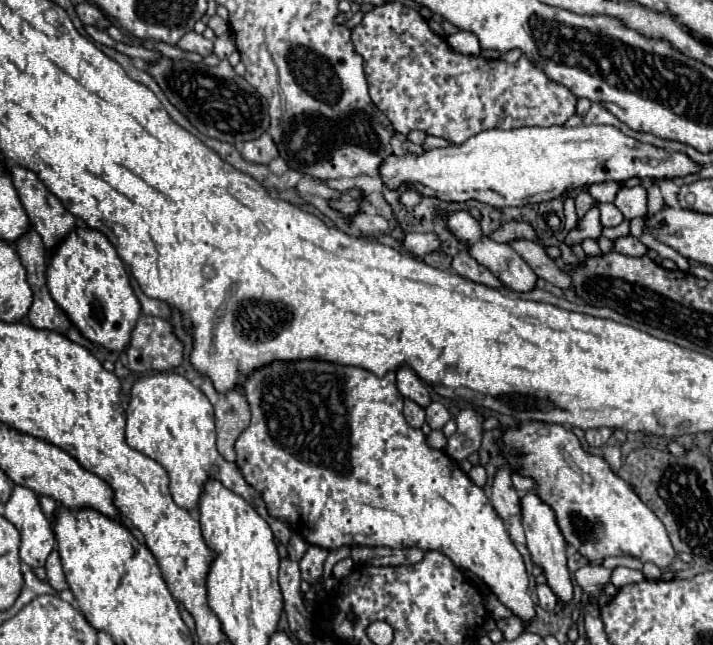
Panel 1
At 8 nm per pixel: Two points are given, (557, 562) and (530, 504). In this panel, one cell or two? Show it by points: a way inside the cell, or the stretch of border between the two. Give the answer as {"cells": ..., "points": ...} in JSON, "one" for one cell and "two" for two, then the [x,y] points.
{"cells":"one","points":[[551,561],[538,517]]}

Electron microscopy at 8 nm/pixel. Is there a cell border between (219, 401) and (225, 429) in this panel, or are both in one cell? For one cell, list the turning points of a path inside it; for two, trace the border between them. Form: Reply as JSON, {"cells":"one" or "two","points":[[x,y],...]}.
{"cells":"one","points":[[220,415]]}

